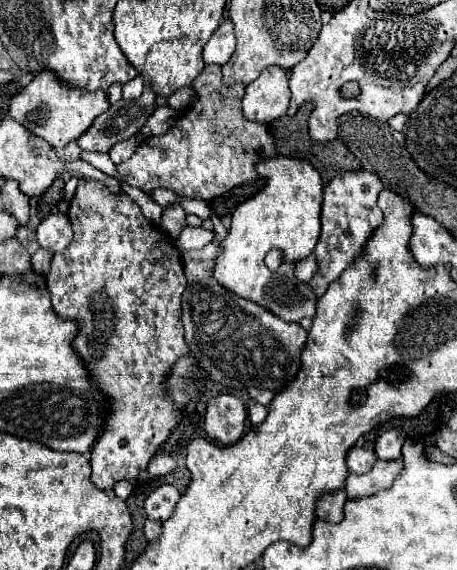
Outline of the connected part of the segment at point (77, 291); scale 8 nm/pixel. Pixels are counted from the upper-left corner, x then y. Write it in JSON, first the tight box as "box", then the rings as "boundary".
{"box":[47,179,189,489],"boundary":[[[79,179],[79,185],[77,185],[77,191],[75,191],[75,197],[69,201],[69,211],[67,211],[67,217],[73,225],[73,241],[69,243],[69,247],[61,253],[55,253],[53,259],[51,259],[51,271],[47,275],[47,287],[49,287],[49,293],[51,293],[51,303],[53,303],[53,309],[55,313],[61,317],[61,319],[75,319],[81,323],[81,331],[79,335],[75,337],[73,345],[77,349],[77,353],[83,357],[85,361],[85,367],[89,371],[89,375],[93,377],[93,381],[97,383],[97,387],[107,395],[109,399],[109,415],[107,415],[107,421],[105,421],[105,429],[101,433],[101,437],[97,439],[97,445],[93,447],[91,451],[91,477],[93,477],[93,483],[101,489],[111,489],[117,481],[121,479],[127,479],[127,481],[137,481],[137,477],[145,471],[149,459],[157,453],[157,449],[161,447],[161,443],[169,437],[171,429],[175,427],[175,423],[179,421],[181,417],[181,411],[177,411],[175,403],[169,399],[167,395],[167,375],[173,367],[173,363],[177,361],[177,357],[181,355],[187,355],[189,353],[189,347],[185,343],[185,331],[183,331],[183,325],[181,325],[181,295],[185,291],[185,285],[187,285],[187,279],[183,275],[183,263],[181,263],[181,251],[177,249],[177,243],[173,237],[169,237],[163,229],[159,229],[157,225],[153,225],[151,221],[147,221],[139,209],[139,205],[125,193],[111,193],[101,181],[89,181],[89,179]]]}

